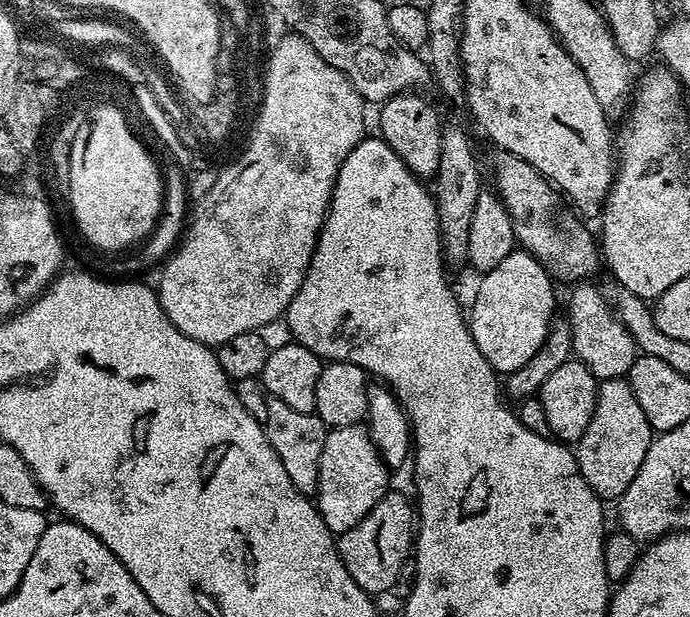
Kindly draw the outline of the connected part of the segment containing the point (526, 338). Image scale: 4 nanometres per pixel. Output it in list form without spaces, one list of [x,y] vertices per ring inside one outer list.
[[[517,250],[506,254],[506,258],[502,258],[502,262],[494,266],[494,270],[483,273],[479,280],[476,297],[472,300],[472,316],[470,312],[474,342],[478,350],[482,350],[482,358],[490,362],[490,366],[497,374],[518,370],[526,366],[526,362],[530,362],[530,358],[534,358],[534,354],[538,354],[538,350],[548,340],[548,329],[554,323],[552,311],[556,308],[556,292],[552,289],[553,277],[536,257],[523,250]]]

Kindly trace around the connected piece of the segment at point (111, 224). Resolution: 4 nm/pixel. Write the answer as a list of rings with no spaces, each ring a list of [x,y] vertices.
[[[101,103],[95,105],[91,109],[92,116],[88,120],[88,134],[87,136],[80,136],[77,138],[77,152],[74,157],[74,163],[71,166],[73,171],[70,172],[70,178],[66,181],[66,188],[68,188],[68,200],[72,203],[72,216],[76,219],[76,228],[87,239],[89,245],[99,245],[100,254],[110,254],[110,252],[124,252],[127,248],[135,249],[137,246],[143,245],[144,242],[151,236],[155,228],[155,220],[158,219],[162,213],[162,183],[160,184],[160,172],[158,164],[152,160],[152,156],[143,156],[140,152],[139,146],[134,146],[132,136],[124,129],[124,123],[128,121],[129,117],[125,115],[117,105]]]

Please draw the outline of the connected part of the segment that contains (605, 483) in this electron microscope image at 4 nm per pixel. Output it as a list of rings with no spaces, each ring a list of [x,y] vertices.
[[[627,379],[599,381],[594,418],[590,418],[586,434],[574,444],[582,478],[586,478],[601,501],[615,501],[634,482],[634,474],[638,474],[638,466],[642,466],[642,458],[646,458],[653,439],[650,422],[646,422],[646,414],[642,414],[642,406],[638,406],[638,398],[634,398]]]

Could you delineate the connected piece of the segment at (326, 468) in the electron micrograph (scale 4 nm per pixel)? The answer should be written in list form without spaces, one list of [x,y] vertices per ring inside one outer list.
[[[363,423],[328,428],[326,442],[322,446],[322,462],[318,466],[318,486],[314,497],[322,522],[326,522],[334,534],[350,530],[350,526],[358,526],[358,522],[362,522],[362,518],[366,518],[366,514],[378,506],[378,498],[390,491],[388,476],[390,470],[382,462]]]

